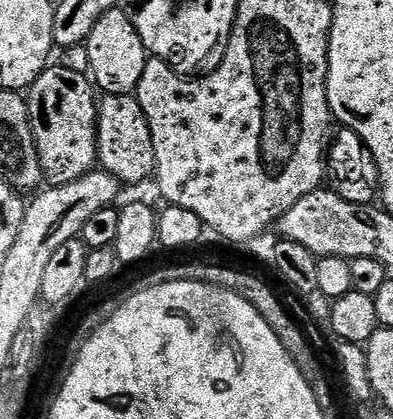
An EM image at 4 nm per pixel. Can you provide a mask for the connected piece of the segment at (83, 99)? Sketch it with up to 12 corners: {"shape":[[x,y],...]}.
{"shape":[[47,66],[28,88],[43,180],[64,187],[98,163],[91,80]]}

